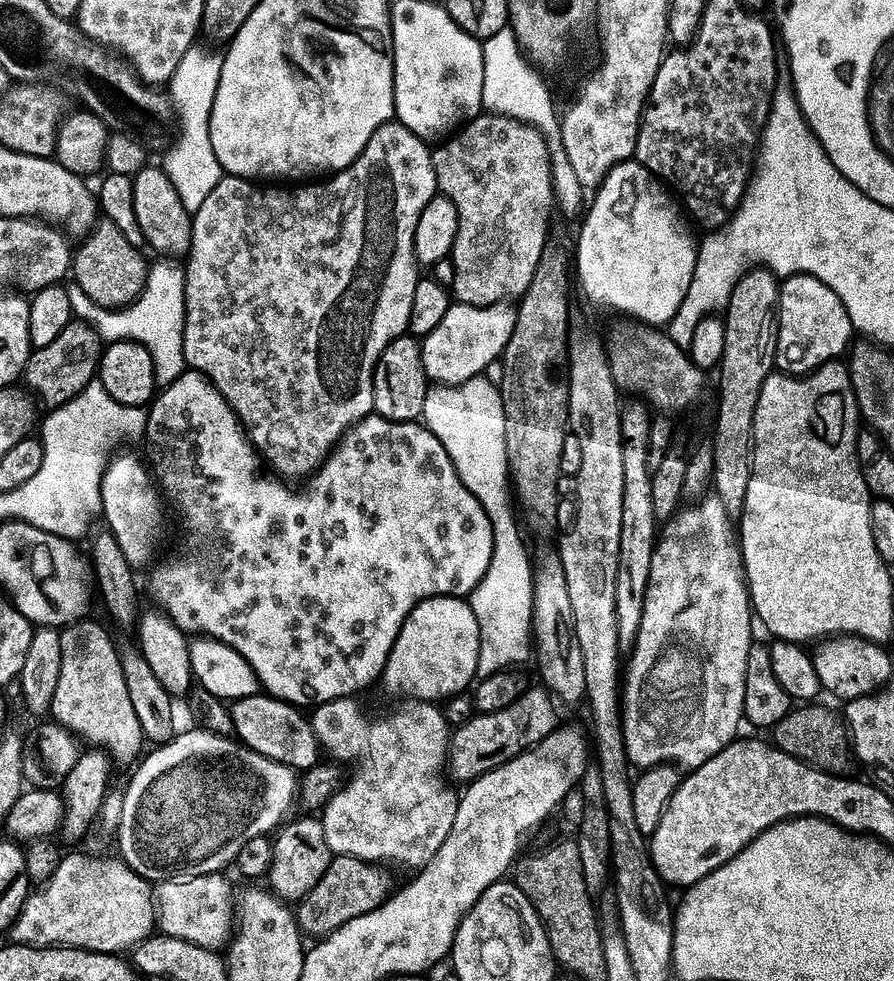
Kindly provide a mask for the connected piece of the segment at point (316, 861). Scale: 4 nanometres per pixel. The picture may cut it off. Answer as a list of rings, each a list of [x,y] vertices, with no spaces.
[[[319,819],[296,820],[293,824],[290,823],[285,823],[275,837],[272,845],[272,865],[267,870],[266,880],[272,883],[271,891],[280,900],[300,902],[319,886],[320,879],[328,873],[334,863],[334,855],[327,845],[326,830]]]

